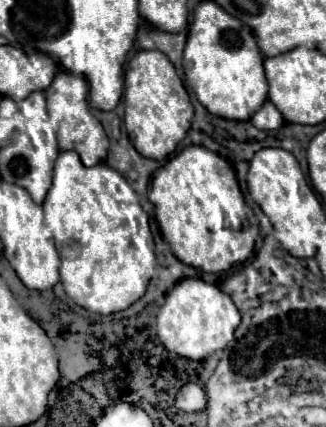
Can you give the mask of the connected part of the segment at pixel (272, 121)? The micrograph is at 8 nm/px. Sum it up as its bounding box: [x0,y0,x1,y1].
[250,101,284,131]

